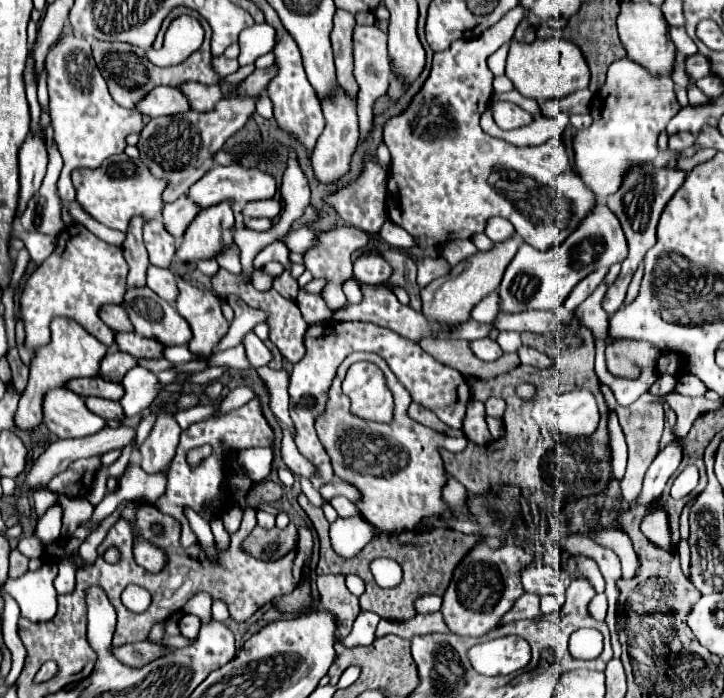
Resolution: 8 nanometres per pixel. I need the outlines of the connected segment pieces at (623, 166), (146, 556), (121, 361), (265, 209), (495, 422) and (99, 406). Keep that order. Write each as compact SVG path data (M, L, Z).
M628 57L614 61L608 69L606 83L594 95L590 109L592 125L580 129L572 139L574 169L584 185L602 199L614 195L630 169L656 161L658 135L678 111L680 103L670 77L656 77Z
M136 533L136 537L134 537L134 561L150 573L160 573L166 567L168 557L166 557L164 549L160 549L152 541L148 541Z
M122 351L106 353L106 357L100 361L98 377L104 381L120 383L124 379L126 371L130 371L132 367L136 367L136 359L130 357L128 353L122 353Z
M276 199L246 203L246 207L242 209L244 217L268 217L268 219L272 219L278 213L280 213L280 201L276 201Z
M486 417L486 423L488 423L488 429L490 429L490 433L492 433L492 437L494 437L494 439L506 437L506 429L504 429L504 423L502 423L502 419Z
M88 397L86 399L86 407L94 413L94 415L98 415L98 417L102 417L102 419L116 419L116 421L120 421L120 419L124 419L124 413L122 413L122 407L120 407L120 403L114 403L114 401L108 401L108 399L100 399L100 397Z

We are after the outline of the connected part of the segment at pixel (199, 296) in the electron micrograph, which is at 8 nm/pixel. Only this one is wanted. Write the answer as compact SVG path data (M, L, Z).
M178 279L178 289L180 293L174 301L174 307L188 321L192 329L192 339L188 341L188 349L192 351L196 361L206 361L212 355L214 347L220 343L220 339L228 333L228 327L230 327L230 323L222 315L222 299L210 291L200 291L198 287L190 285L184 279Z

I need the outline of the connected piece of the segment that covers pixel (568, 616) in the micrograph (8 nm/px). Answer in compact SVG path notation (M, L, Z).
M574 573L574 575L572 575L572 583L570 583L570 587L566 589L566 601L564 601L564 605L560 607L560 611L556 611L556 613L552 613L552 615L540 615L540 617L536 617L536 619L524 619L524 621L520 623L520 633L522 633L522 637L524 637L526 641L530 641L530 645L544 645L544 649L554 649L554 653L560 653L562 661L566 661L564 665L570 665L570 659L572 659L572 655L570 655L570 651L568 651L568 639L570 639L570 635L572 635L576 629L594 627L594 629L598 629L598 631L604 635L604 651L602 651L602 655L598 655L596 661L578 661L578 659L572 659L572 661L574 661L574 669L578 669L578 667L590 667L590 669L604 671L604 669L606 669L606 663L612 659L612 647L610 647L610 635L608 635L606 623L592 619L592 617L588 615L588 611L586 611L586 605L590 603L590 599L592 599L594 595L596 595L596 591L594 591L592 583L590 583L586 577Z

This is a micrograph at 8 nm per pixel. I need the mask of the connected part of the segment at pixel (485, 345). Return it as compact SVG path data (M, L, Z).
M488 337L470 341L470 349L474 351L474 355L478 355L478 359L484 359L484 361L494 361L502 355L502 349L498 349L498 343Z

